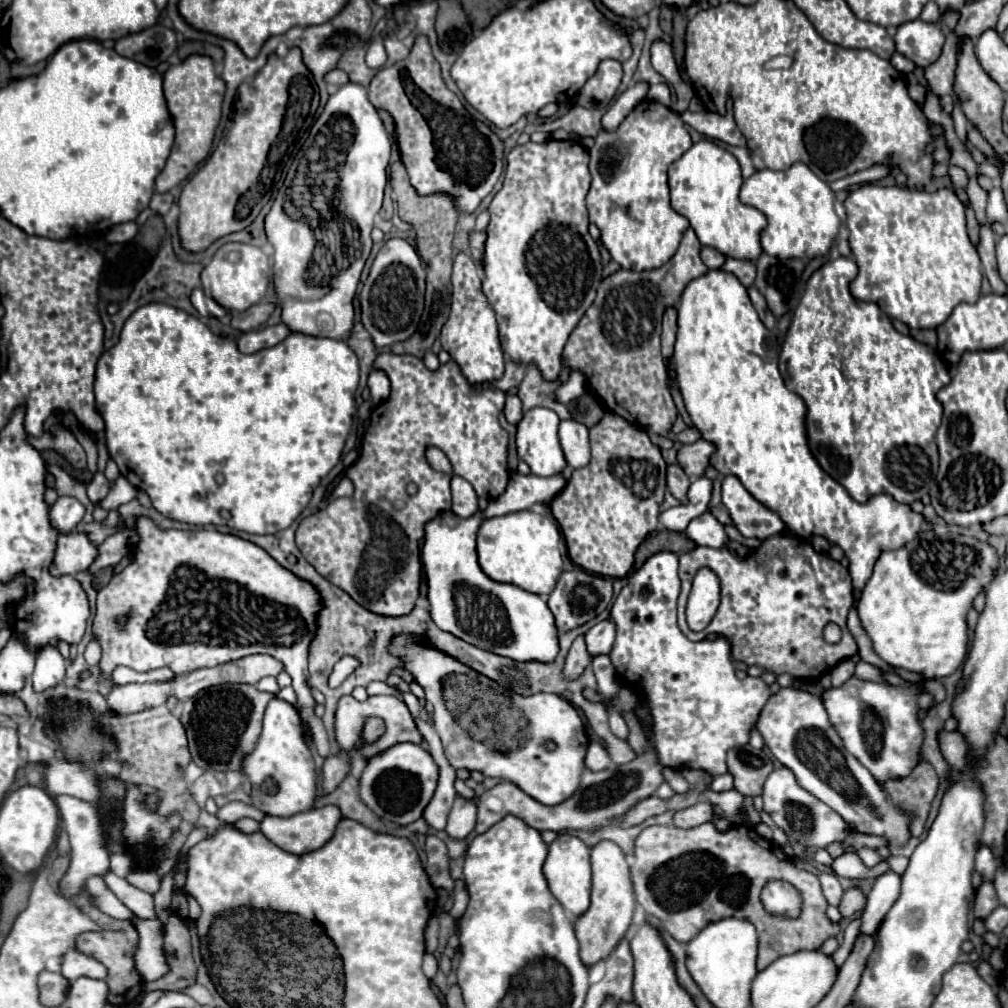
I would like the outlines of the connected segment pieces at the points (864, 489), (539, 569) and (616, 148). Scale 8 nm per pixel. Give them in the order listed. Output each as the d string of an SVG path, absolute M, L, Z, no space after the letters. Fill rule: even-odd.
M843 256L825 262L813 272L785 334L779 370L787 388L807 404L809 446L821 468L843 484L857 502L867 502L871 496L885 492L901 504L911 504L929 492L937 476L935 432L941 424L943 408L936 394L949 384L951 377L948 366L931 346L899 334L889 318L883 322L883 312L875 302L861 302L851 296L849 282L855 276L855 260Z
M529 510L487 518L477 532L477 556L481 570L495 582L515 584L527 592L549 596L561 574L559 548L566 548L557 522L551 516Z
M643 100L617 130L601 130L597 134L595 146L589 150L593 182L587 194L587 210L589 220L601 230L603 246L621 268L637 272L659 268L677 252L689 220L669 204L667 168L691 144L681 116L655 100ZM629 208L643 212L643 220L633 218Z

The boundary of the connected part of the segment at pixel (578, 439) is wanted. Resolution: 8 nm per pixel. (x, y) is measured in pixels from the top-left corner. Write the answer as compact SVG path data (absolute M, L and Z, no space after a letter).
M563 420L559 424L559 440L569 470L589 464L589 430L583 424L575 420Z

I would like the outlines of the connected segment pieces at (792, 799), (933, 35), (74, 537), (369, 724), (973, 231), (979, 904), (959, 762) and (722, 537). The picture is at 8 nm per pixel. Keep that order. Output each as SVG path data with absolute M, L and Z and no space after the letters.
M787 768L773 770L763 786L763 810L773 818L773 822L791 838L795 838L799 844L825 848L831 842L843 842L849 834L847 822L829 806L825 806L821 800L817 800L813 794L803 790L793 772Z
M921 20L907 22L897 28L895 44L897 52L913 60L917 66L925 68L937 62L943 50L945 36L937 24L927 24Z
M61 534L57 538L57 546L53 552L53 562L49 566L49 574L69 574L75 576L89 568L89 564L97 556L97 546L85 534Z
M367 718L361 730L361 742L363 744L373 744L377 742L377 738L381 738L385 734L385 722L381 718Z
M969 208L969 210L967 210L967 234L969 234L969 238L971 238L971 242L973 242L975 246L979 244L979 234L977 234L977 230L979 230L979 224L977 224L977 220L975 220L973 210Z
M983 882L981 888L977 890L977 896L975 896L973 914L979 920L985 920L997 906L999 906L999 900L997 900L997 892L995 892L993 884L991 882Z
M939 730L939 748L949 766L955 770L967 770L967 744L959 732Z
M711 512L701 514L699 518L693 518L689 526L685 528L685 536L693 540L697 546L711 546L711 548L721 548L723 542L727 544L727 534L723 530L723 524L715 520Z

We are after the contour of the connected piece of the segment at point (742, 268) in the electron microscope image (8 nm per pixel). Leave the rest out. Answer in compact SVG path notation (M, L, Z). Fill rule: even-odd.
M727 258L725 264L721 266L721 270L733 274L743 286L751 286L755 280L755 262L749 260L735 260L735 258Z

